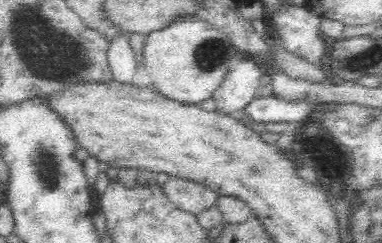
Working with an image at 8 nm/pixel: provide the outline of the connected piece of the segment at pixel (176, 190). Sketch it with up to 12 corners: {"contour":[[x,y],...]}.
{"contour":[[170,176],[172,202],[194,214],[218,198],[206,186]]}

